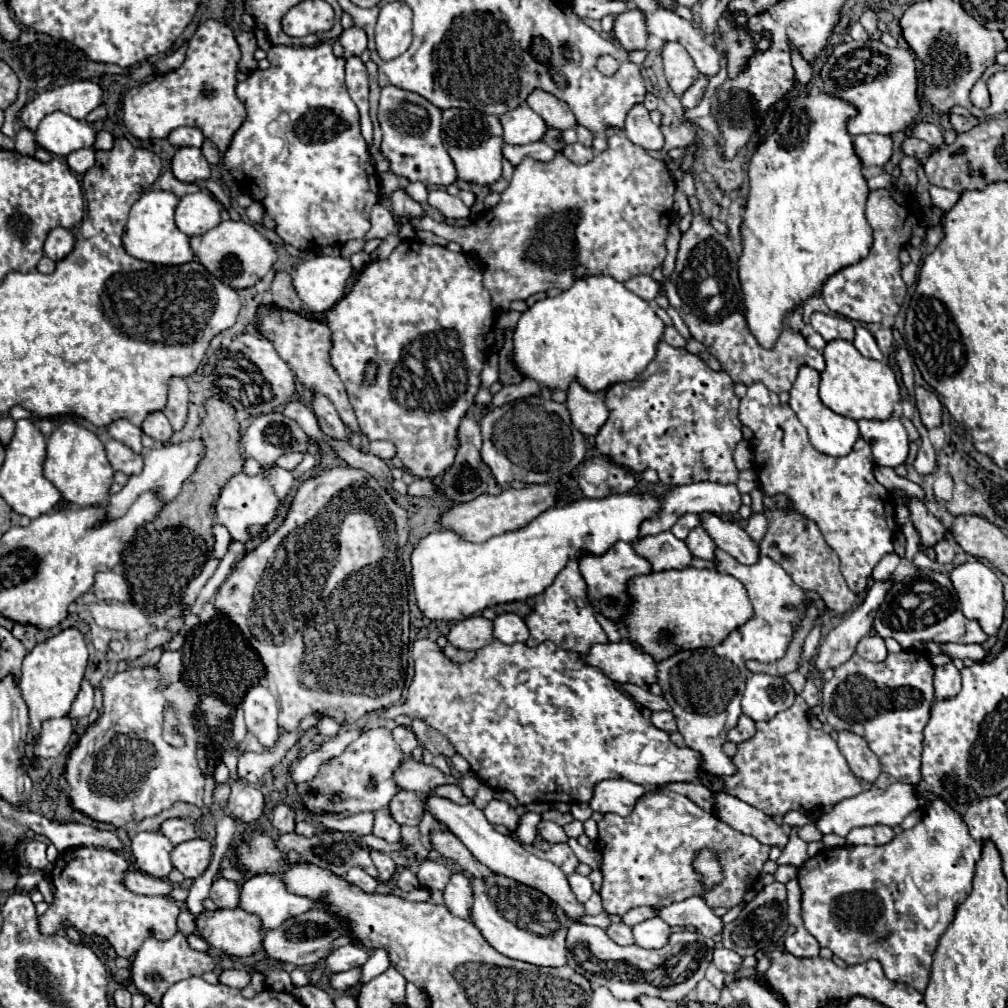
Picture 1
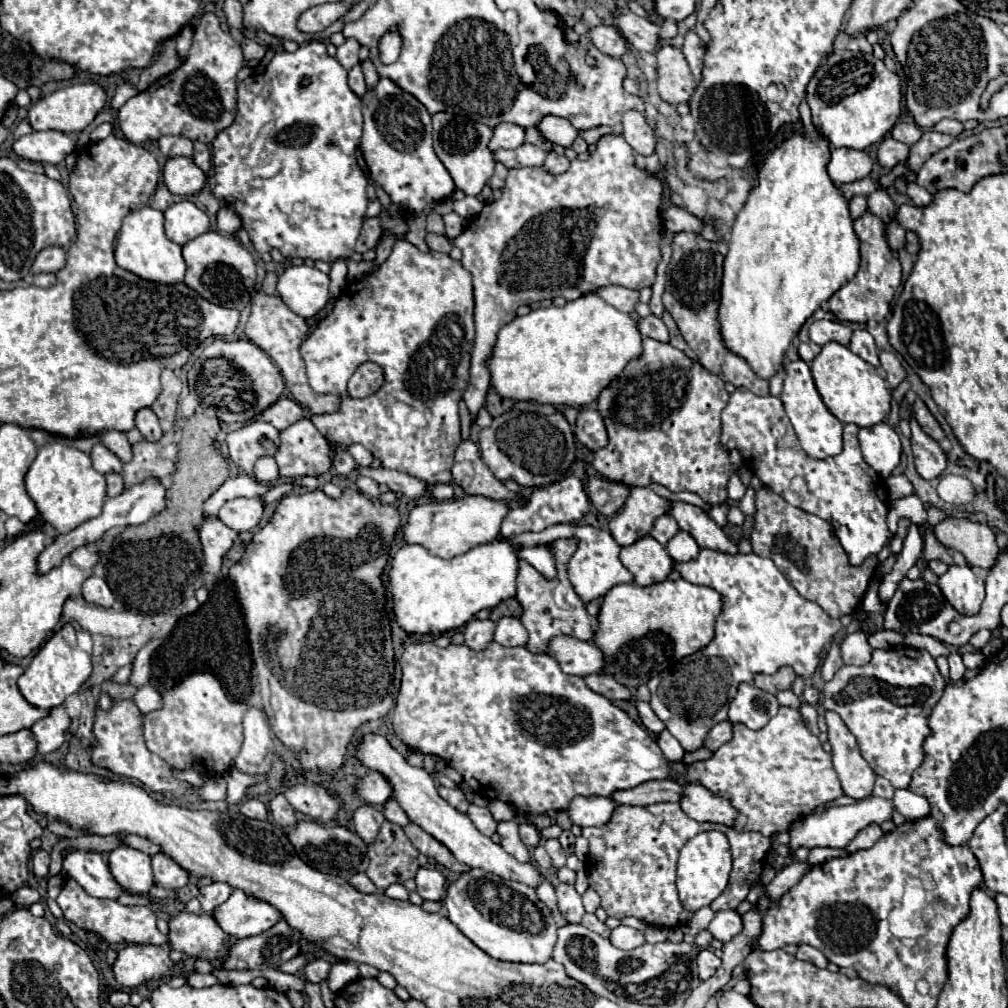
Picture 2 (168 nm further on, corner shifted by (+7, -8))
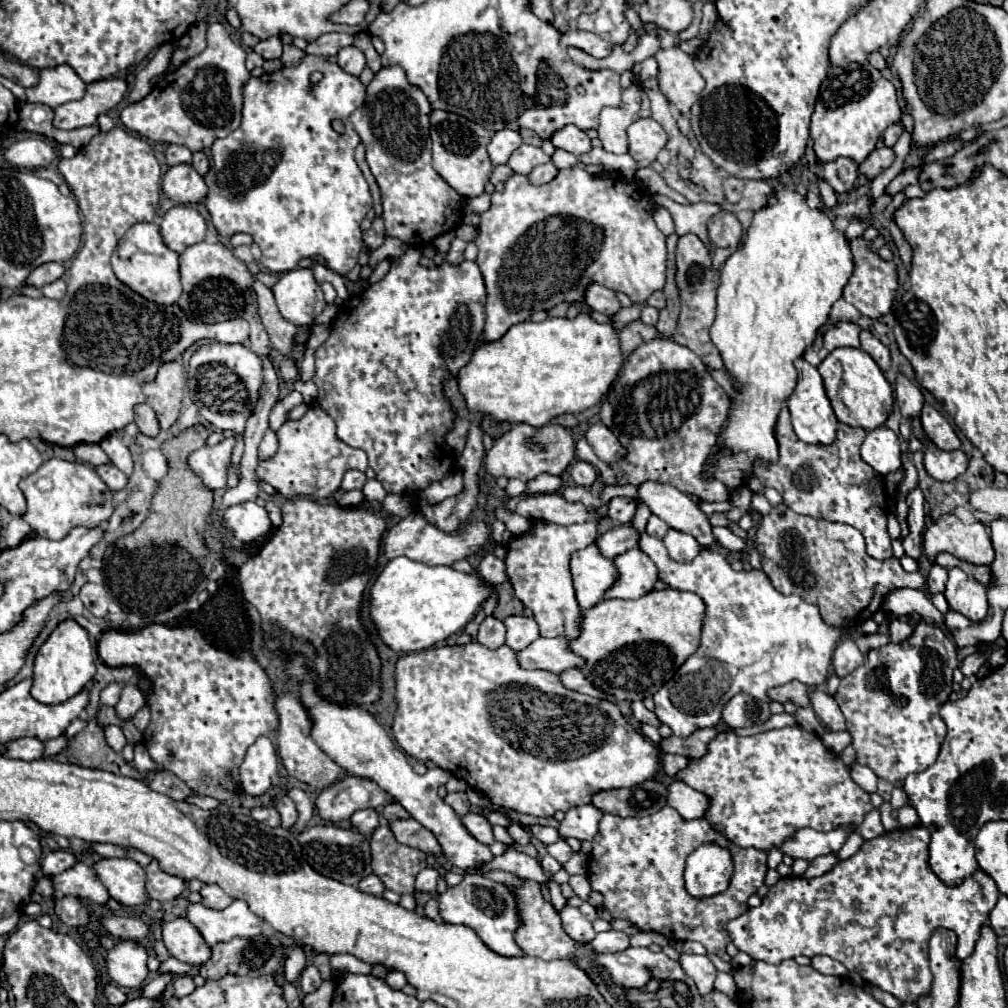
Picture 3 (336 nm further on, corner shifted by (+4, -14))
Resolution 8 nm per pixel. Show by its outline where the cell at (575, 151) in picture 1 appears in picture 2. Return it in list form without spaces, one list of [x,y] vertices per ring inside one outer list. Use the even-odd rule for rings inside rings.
[[[549,152],[547,154],[547,160],[545,160],[545,170],[547,172],[553,172],[553,174],[563,174],[567,168],[569,168],[569,160],[567,160],[567,156],[563,156],[563,154],[555,154],[555,152]]]

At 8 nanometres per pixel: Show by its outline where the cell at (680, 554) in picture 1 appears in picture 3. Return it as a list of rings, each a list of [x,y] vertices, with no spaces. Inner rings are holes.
[[[632,548],[616,556],[614,566],[618,570],[618,578],[612,588],[604,592],[604,598],[640,598],[648,594],[658,580],[654,562],[640,548]]]

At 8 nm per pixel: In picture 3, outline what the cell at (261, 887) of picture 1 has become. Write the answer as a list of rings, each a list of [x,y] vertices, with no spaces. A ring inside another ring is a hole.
[[[234,900],[224,910],[206,908],[202,902],[188,902],[186,918],[200,930],[208,946],[228,942],[236,936],[254,938],[264,928],[264,920],[252,914],[244,900]]]

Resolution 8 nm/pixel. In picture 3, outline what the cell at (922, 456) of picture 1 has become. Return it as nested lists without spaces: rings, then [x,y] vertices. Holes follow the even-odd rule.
[[[930,444],[924,452],[924,464],[932,478],[942,482],[952,482],[968,468],[968,456],[962,450],[940,450],[938,446]]]

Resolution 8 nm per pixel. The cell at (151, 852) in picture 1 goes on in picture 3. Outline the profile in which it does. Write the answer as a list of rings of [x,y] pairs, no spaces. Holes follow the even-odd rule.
[[[102,858],[92,864],[96,878],[104,884],[110,898],[122,906],[148,902],[144,890],[144,868],[130,858]]]

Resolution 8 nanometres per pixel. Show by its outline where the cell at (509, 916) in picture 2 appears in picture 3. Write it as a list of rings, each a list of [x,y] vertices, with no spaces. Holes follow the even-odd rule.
[[[466,874],[460,884],[446,888],[444,894],[436,894],[434,900],[438,902],[438,910],[444,922],[448,924],[464,924],[478,932],[484,944],[502,954],[502,956],[520,956],[522,950],[514,942],[514,930],[518,926],[518,910],[516,898],[508,890],[508,886],[492,882],[482,874]]]

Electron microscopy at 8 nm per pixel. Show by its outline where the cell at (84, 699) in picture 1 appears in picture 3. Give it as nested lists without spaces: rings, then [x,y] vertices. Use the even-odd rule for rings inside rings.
[[[16,738],[4,744],[2,756],[6,758],[20,758],[20,760],[36,760],[42,756],[44,744],[38,738]]]

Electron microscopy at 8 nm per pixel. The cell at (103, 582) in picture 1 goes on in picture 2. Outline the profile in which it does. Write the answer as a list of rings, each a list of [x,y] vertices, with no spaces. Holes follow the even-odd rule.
[[[91,576],[89,580],[85,580],[85,584],[83,584],[83,598],[87,602],[103,606],[103,608],[113,606],[113,602],[115,602],[115,596],[109,590],[107,582],[103,578],[99,578],[99,576]]]

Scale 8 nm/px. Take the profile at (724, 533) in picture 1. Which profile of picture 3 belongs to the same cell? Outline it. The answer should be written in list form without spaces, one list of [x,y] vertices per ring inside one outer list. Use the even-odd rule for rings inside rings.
[[[646,480],[638,486],[638,496],[652,510],[652,514],[662,518],[670,528],[692,534],[700,546],[710,546],[716,542],[706,514],[690,496],[682,494],[672,484]]]

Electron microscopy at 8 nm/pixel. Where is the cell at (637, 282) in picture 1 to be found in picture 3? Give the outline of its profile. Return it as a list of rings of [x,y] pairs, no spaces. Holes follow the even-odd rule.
[[[596,282],[586,288],[584,302],[586,302],[592,310],[596,310],[596,312],[600,312],[600,314],[606,314],[606,316],[612,316],[612,314],[616,314],[616,310],[620,310],[620,302],[616,300],[616,294],[614,294],[610,288],[600,286],[600,284],[596,284]]]

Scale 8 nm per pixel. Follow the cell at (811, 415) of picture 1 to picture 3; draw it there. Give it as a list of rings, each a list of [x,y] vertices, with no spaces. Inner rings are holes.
[[[804,358],[796,360],[796,370],[798,370],[798,384],[794,388],[794,394],[788,398],[788,408],[790,408],[790,414],[792,414],[794,432],[798,434],[800,440],[804,440],[808,444],[834,442],[838,420],[836,420],[834,410],[830,406],[830,400],[828,400],[828,396],[824,392],[820,372],[812,364],[808,364]]]

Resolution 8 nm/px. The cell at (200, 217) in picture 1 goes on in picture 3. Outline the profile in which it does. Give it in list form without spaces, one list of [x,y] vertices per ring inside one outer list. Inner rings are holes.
[[[174,206],[162,216],[160,234],[164,244],[180,254],[188,246],[204,240],[206,222],[198,210],[190,206]]]

